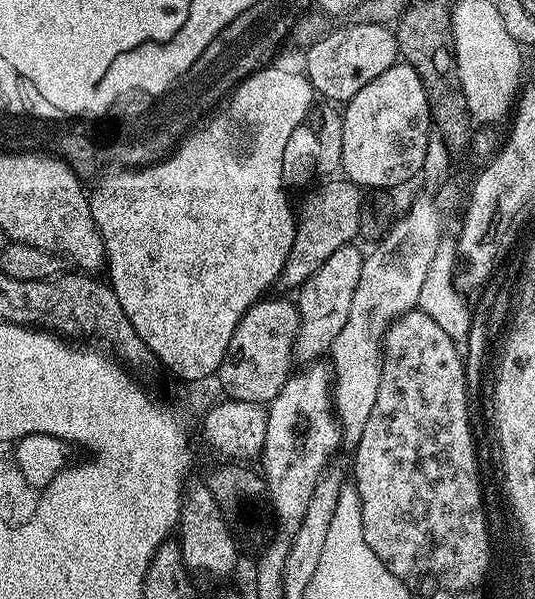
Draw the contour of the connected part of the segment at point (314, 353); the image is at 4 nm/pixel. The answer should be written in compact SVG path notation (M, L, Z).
M356 245L343 247L336 250L330 261L326 261L326 265L322 265L322 269L299 288L300 328L292 350L297 364L315 363L323 356L320 355L323 351L324 354L331 352L334 337L338 337L338 332L346 325L346 317L350 317L350 305L354 305L354 289L358 287L363 264L364 255Z

